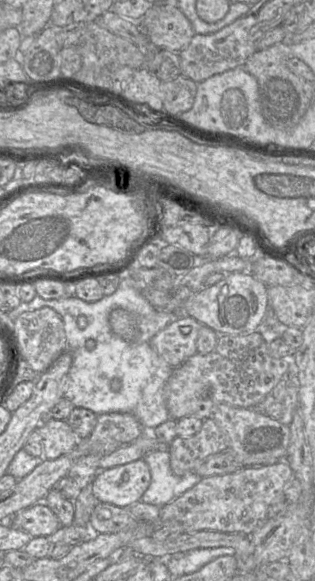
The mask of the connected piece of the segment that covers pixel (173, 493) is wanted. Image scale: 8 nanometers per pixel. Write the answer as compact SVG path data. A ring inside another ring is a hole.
M169 446L147 453L143 460L151 473L151 482L141 497L141 502L163 507L197 484L202 477L195 472L175 475L170 466Z

